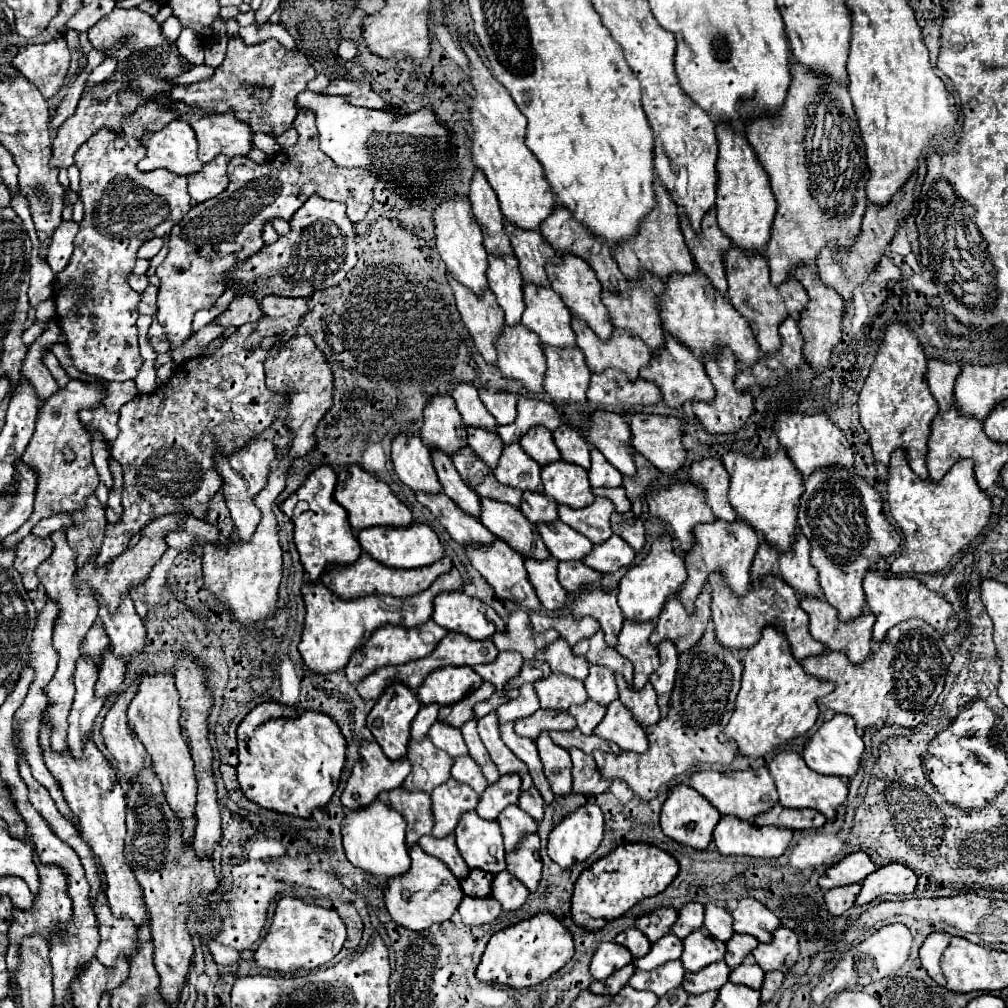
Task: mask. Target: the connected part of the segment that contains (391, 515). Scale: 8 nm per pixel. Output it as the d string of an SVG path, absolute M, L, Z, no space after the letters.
M348 465L338 471L338 483L334 489L334 499L348 511L348 521L354 531L376 527L376 525L390 525L390 527L406 527L412 523L410 509L398 501L392 489L378 477L370 475L360 465Z

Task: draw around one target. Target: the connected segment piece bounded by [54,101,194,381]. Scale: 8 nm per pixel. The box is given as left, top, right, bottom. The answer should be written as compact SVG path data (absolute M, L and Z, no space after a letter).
M148 101L136 109L132 117L124 123L124 133L120 137L112 137L108 129L102 129L92 137L92 141L86 141L76 151L76 165L80 169L80 199L84 201L84 219L80 223L80 231L74 239L74 253L68 267L56 277L54 281L54 299L56 299L56 319L60 329L68 333L68 347L70 355L74 359L76 369L106 379L106 381L128 381L136 379L142 357L138 351L138 311L136 305L140 301L140 293L136 293L128 283L126 275L132 271L136 263L136 251L140 245L152 237L168 237L172 227L182 221L182 217L190 211L190 195L186 189L186 177L168 173L166 169L156 169L152 173L140 173L136 169L136 163L144 155L144 147L140 145L140 139L146 131L158 131L166 123L174 121L174 111L188 113L194 109L188 109L186 105L172 105L170 109Z

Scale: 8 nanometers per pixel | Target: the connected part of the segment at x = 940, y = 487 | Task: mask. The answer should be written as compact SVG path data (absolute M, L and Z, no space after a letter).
M898 449L888 465L886 489L890 513L904 533L902 551L890 565L894 575L944 571L950 559L982 533L992 511L990 497L976 483L972 459L958 461L938 483L932 483L930 479L920 479L910 469L906 453Z

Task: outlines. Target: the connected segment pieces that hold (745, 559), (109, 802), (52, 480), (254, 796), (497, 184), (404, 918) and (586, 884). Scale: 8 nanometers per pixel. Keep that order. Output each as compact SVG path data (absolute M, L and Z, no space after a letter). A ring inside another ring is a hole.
M740 517L736 521L732 521L732 523L716 519L712 523L696 525L694 539L696 541L694 541L692 549L688 553L684 553L684 563L686 563L688 579L684 581L682 591L678 595L682 605L690 613L694 611L694 601L696 601L698 593L704 589L704 583L708 581L708 575L714 573L714 571L720 571L724 575L724 581L730 585L730 589L736 595L744 595L748 591L748 585L750 585L750 565L752 565L752 559L754 559L756 549L760 545L760 537L752 529L752 525L748 525Z
M44 723L40 727L40 749L42 749L44 763L48 771L60 781L68 805L80 819L82 839L92 847L92 853L96 855L98 863L104 867L104 875L108 883L106 895L108 895L110 909L116 917L130 917L134 925L140 925L140 921L148 917L148 909L142 901L142 889L138 887L134 873L124 859L126 801L124 801L124 791L116 779L116 769L98 751L98 747L92 741L92 735L84 739L84 755L76 759L70 753L54 753L54 749L50 747L50 733L52 733L52 725Z
M70 381L68 387L60 389L56 395L50 397L40 409L40 417L36 423L34 437L30 445L26 447L22 459L26 465L34 467L38 473L38 489L36 489L36 501L34 501L34 513L30 519L12 535L8 535L2 545L4 547L16 547L26 535L30 535L32 527L54 513L72 513L76 509L82 509L84 501L96 491L98 487L98 473L92 463L90 455L90 435L84 429L84 425L78 419L80 409L92 409L100 403L104 397L104 389L100 383L84 383L84 381ZM64 447L70 447L76 453L76 461L68 463L64 461Z
M268 701L256 705L238 725L238 757L238 781L248 799L306 819L336 791L346 761L346 741L332 717Z
M462 39L460 47L464 49L468 63L470 63L470 83L474 93L470 95L470 117L468 123L472 127L472 163L484 171L488 177L488 183L498 195L500 209L506 219L516 223L522 229L538 229L540 223L552 213L556 197L552 193L550 183L546 181L542 173L542 165L532 155L532 151L524 145L526 137L526 117L516 109L516 103L512 101L510 93L494 79L482 57L476 53L476 49Z
M412 845L408 853L412 859L410 869L400 877L388 879L384 899L388 913L398 925L412 931L422 931L434 923L448 921L452 913L458 909L464 893L460 889L460 881L454 877L454 873L448 873L448 867L442 861L426 855L418 845Z
M626 843L612 849L608 855L592 863L576 881L572 895L572 917L576 925L596 931L606 923L622 917L630 907L646 897L654 897L662 893L678 875L678 861L648 843Z

